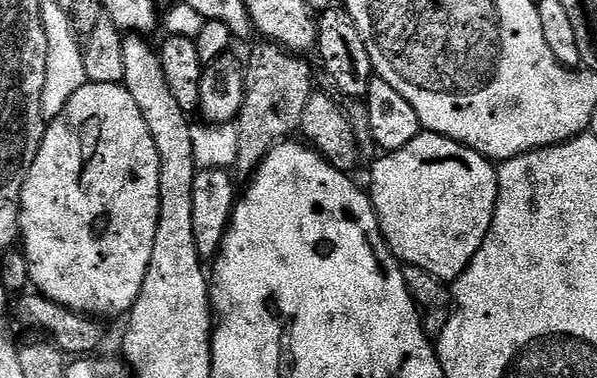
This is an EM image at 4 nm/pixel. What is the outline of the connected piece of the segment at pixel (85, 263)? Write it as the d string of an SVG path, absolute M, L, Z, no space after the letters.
M90 81L68 99L68 103L60 111L58 117L49 122L46 134L38 145L38 154L29 162L25 172L26 181L22 184L22 207L20 210L20 245L26 248L26 261L30 264L30 277L34 280L33 288L42 296L66 309L83 315L99 315L98 313L129 314L131 306L140 295L140 287L144 275L148 271L150 256L154 250L154 236L158 226L158 208L160 207L160 155L156 151L156 143L152 131L148 131L148 123L144 123L144 115L140 115L140 107L136 99L126 89L125 84L96 83Z

